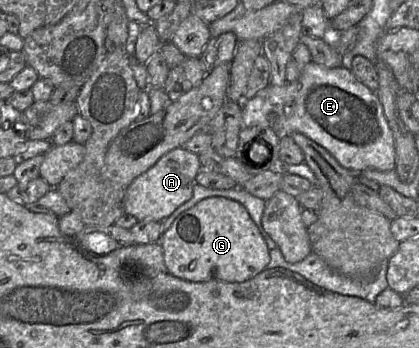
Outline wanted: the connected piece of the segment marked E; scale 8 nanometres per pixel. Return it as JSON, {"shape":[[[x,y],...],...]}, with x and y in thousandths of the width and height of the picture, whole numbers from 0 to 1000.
{"shape":[[[737,178],[702,236],[675,247],[640,241],[601,279],[578,276],[566,290],[575,305],[580,365],[628,362],[654,374],[666,391],[716,382],[773,422],[823,486],[862,497],[876,486],[933,491],[943,486],[945,437],[938,376],[897,270],[866,244],[826,190],[780,195]]]}

